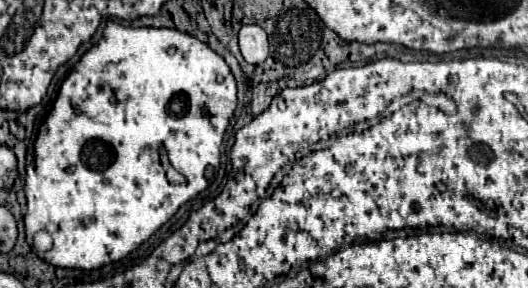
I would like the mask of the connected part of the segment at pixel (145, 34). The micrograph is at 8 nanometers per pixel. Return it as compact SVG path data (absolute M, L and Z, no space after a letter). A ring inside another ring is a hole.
M109 20L105 30L103 30L101 40L83 54L83 58L77 62L75 70L63 82L63 86L59 90L59 96L53 102L51 112L47 114L47 118L41 124L39 133L33 142L27 146L25 176L26 241L32 246L35 232L47 230L53 236L53 248L49 252L45 252L41 258L47 264L61 266L61 268L93 270L93 268L101 268L105 264L111 264L111 262L117 262L117 260L125 258L129 252L133 252L137 246L141 246L155 230L159 230L179 210L181 204L195 198L201 190L205 190L209 186L209 182L205 178L205 168L207 166L219 166L219 146L221 146L221 140L223 140L223 132L227 130L227 124L233 116L235 106L237 106L235 78L233 78L227 62L215 50L211 50L205 42L197 40L191 34L173 30L173 28L133 28L133 26L123 26L119 22ZM111 96L115 96L119 102L111 104L109 102ZM157 144L163 144L165 150L169 150L171 164L175 166L175 170L179 170L185 176L185 184L167 182L163 166L159 164Z

